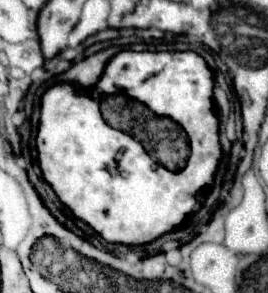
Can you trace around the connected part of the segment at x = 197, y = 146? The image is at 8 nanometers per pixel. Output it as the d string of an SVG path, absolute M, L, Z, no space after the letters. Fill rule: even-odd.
M119 52L109 60L101 82L93 88L93 94L77 98L69 86L51 86L41 100L41 120L37 132L37 150L39 164L45 182L55 190L57 198L83 222L87 222L95 232L99 232L107 242L137 246L149 244L163 234L179 226L189 214L199 210L201 192L213 184L215 170L221 160L219 144L219 118L213 102L213 72L207 62L195 52ZM157 74L157 82L147 82ZM101 92L125 92L127 96L143 102L147 108L153 108L157 116L167 116L185 126L185 132L191 142L191 158L185 170L171 172L161 168L151 158L143 146L132 136L109 126L103 119L97 96Z

